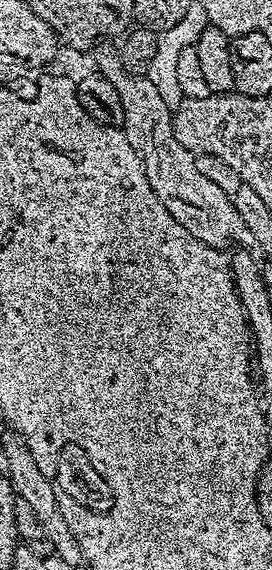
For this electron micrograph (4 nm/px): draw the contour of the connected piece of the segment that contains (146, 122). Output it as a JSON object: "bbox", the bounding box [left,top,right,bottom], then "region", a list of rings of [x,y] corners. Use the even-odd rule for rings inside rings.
{"bbox":[96,41,252,249],"region":[[[105,41],[96,48],[96,70],[107,77],[107,81],[111,81],[111,85],[115,85],[115,90],[119,92],[123,104],[121,130],[127,137],[129,150],[141,158],[147,181],[151,189],[155,189],[155,197],[159,197],[159,201],[167,205],[167,213],[171,213],[171,217],[175,217],[175,221],[179,221],[179,225],[183,225],[191,237],[199,237],[201,243],[222,249],[234,245],[241,249],[252,248],[251,229],[243,225],[243,217],[239,217],[231,196],[219,189],[214,181],[203,177],[196,164],[197,156],[179,145],[179,137],[175,137],[173,128],[171,103],[165,100],[164,93],[153,84],[156,82],[152,78],[128,71],[120,50],[111,44]]]}

